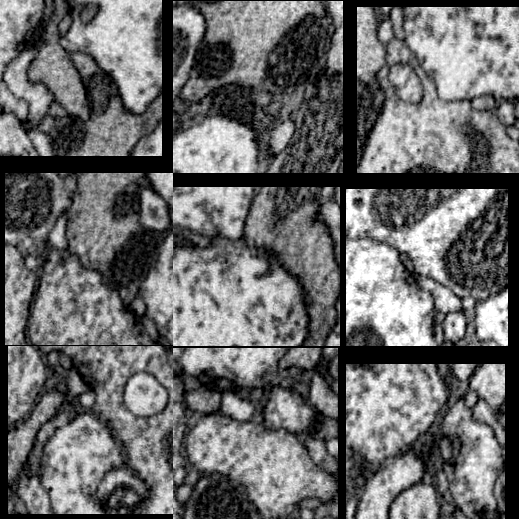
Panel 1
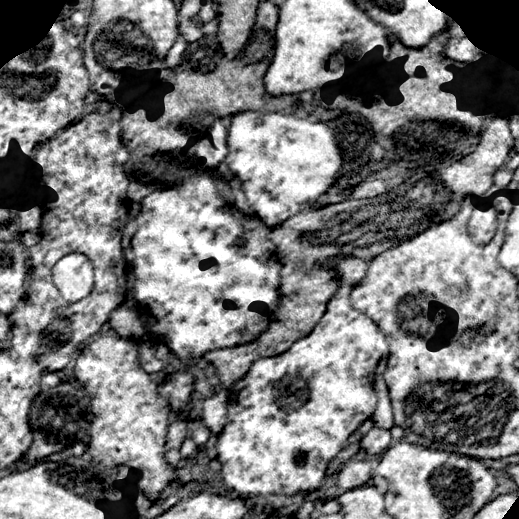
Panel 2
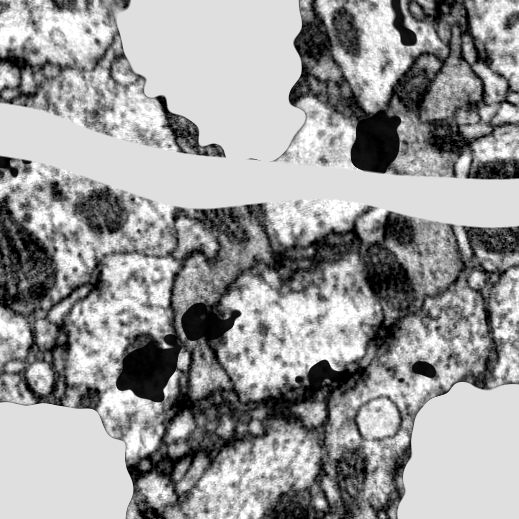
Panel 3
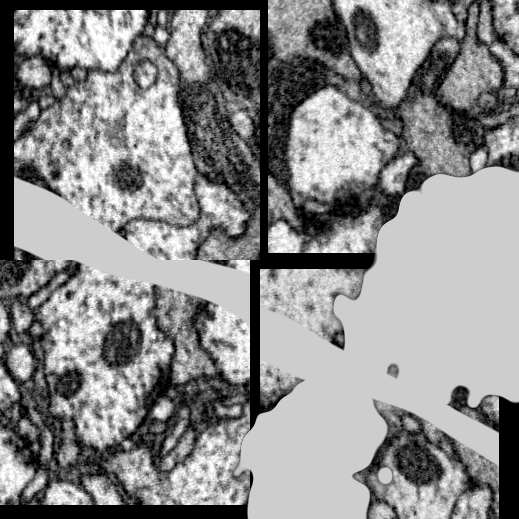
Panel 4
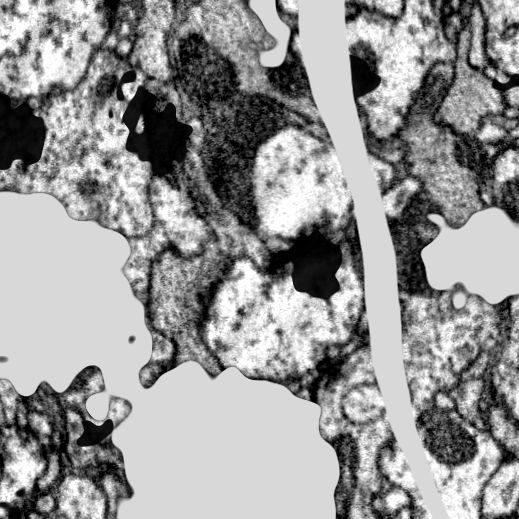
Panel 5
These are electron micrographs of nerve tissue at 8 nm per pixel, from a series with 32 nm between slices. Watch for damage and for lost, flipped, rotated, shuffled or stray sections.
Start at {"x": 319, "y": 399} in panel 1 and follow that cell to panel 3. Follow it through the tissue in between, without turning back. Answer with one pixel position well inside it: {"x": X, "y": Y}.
{"x": 182, "y": 428}

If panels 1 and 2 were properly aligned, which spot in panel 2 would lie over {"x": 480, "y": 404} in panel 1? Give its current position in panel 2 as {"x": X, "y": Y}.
{"x": 338, "y": 516}

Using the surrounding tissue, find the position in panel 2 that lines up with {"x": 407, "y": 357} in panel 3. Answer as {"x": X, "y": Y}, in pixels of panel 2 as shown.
{"x": 97, "y": 210}

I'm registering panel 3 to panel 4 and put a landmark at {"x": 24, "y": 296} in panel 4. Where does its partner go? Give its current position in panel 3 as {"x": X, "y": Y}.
{"x": 45, "y": 310}

